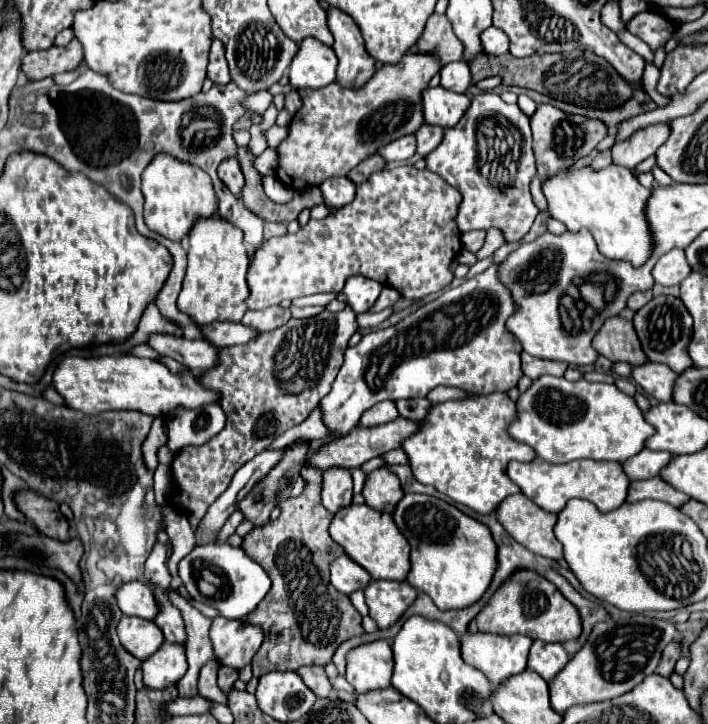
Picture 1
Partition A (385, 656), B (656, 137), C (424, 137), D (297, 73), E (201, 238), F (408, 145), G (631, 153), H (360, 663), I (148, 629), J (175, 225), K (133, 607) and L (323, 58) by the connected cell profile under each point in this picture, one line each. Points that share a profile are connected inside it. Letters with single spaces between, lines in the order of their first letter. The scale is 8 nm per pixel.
A H
B G
C
D L
E
F
I
J
K

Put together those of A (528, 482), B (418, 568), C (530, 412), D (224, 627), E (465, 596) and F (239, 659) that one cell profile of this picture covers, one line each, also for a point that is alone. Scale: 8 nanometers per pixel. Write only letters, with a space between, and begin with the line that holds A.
A
B E
C
D F

